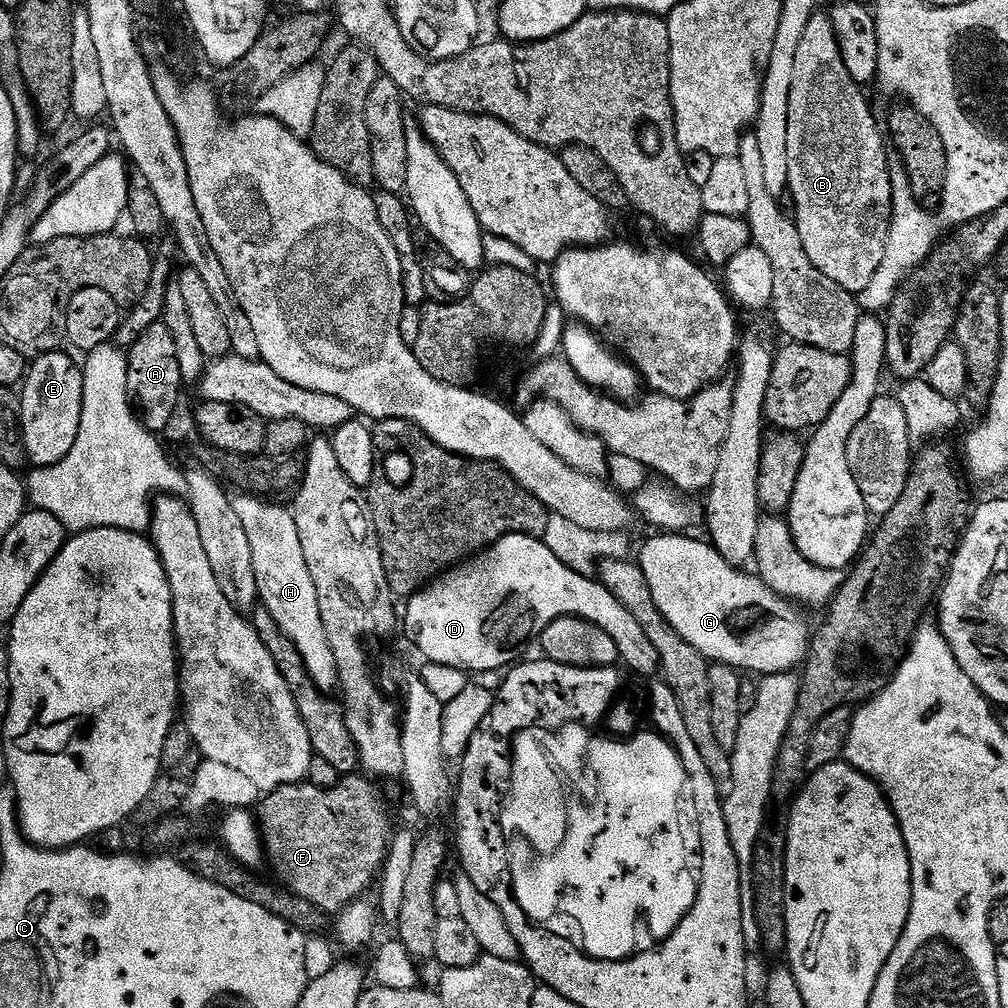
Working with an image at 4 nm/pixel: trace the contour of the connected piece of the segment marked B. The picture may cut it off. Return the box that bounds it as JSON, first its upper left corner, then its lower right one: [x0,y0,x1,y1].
[786,15,892,294]

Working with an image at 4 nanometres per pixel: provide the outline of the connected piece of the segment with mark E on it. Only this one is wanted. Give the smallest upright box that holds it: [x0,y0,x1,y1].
[20,350,84,468]

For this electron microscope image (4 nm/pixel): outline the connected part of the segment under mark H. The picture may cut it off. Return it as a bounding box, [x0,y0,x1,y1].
[231,494,340,689]

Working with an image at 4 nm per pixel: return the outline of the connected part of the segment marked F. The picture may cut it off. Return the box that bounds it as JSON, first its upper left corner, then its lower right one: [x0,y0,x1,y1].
[258,774,394,914]

